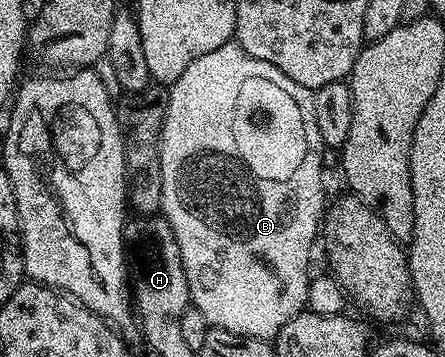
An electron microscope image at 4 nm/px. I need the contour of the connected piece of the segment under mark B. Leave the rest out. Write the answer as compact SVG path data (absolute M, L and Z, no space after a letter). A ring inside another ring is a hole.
M228 43L217 47L217 51L209 51L209 55L201 55L201 59L193 59L193 63L189 63L189 67L185 67L185 75L181 75L181 79L177 79L174 85L170 86L169 93L171 98L166 98L167 118L163 124L163 139L159 142L159 154L161 155L161 183L163 184L163 204L161 206L162 216L166 217L167 222L173 227L173 231L177 235L177 243L181 247L181 259L187 268L187 281L191 284L191 305L199 308L199 313L208 322L208 326L216 329L224 329L225 331L233 331L242 337L261 337L264 339L274 339L279 336L281 327L285 327L285 323L289 323L298 313L304 312L307 304L307 287L309 278L307 268L309 267L309 247L313 243L313 239L320 232L321 222L325 217L325 204L323 205L323 153L325 154L325 146L321 135L317 131L317 115L315 114L315 94L307 91L303 96L303 109L295 102L295 97L290 93L292 88L291 80L285 77L280 69L273 67L269 63L265 63L261 59L257 59L253 55L246 53L238 43Z

